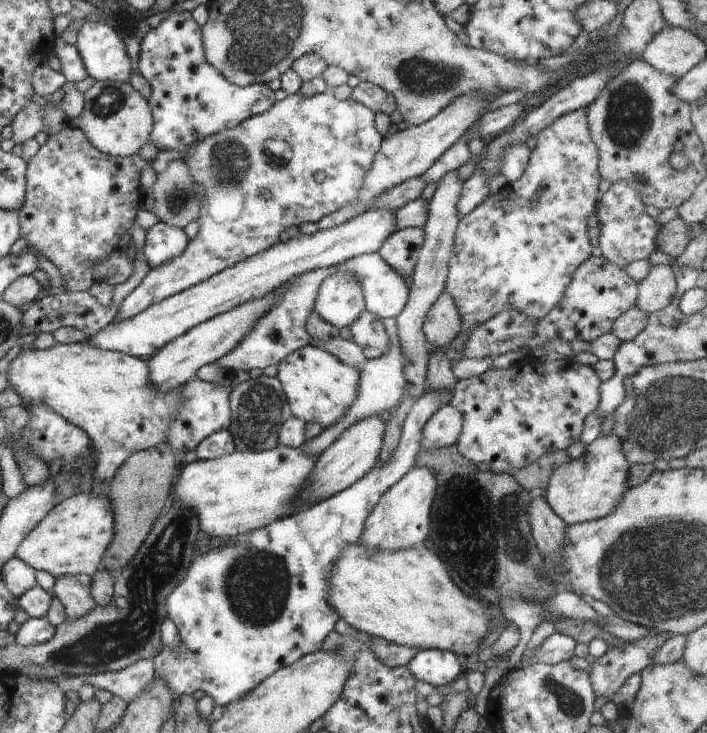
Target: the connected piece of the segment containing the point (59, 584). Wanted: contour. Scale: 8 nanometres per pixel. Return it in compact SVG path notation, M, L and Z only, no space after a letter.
M64 575L56 578L52 595L64 607L67 620L78 620L97 607L91 594L92 575Z

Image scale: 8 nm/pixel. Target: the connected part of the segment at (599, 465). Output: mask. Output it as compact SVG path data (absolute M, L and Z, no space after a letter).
M614 434L599 436L588 444L582 458L555 468L546 487L545 500L567 526L609 516L628 488L630 467L620 438Z

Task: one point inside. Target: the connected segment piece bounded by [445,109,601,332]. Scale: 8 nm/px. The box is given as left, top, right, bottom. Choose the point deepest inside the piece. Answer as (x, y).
(518, 249)

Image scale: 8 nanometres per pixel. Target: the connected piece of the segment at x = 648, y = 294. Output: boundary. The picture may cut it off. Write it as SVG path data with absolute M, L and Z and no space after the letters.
M672 263L652 266L648 276L638 283L635 306L648 315L666 308L676 294L677 282L671 265Z

